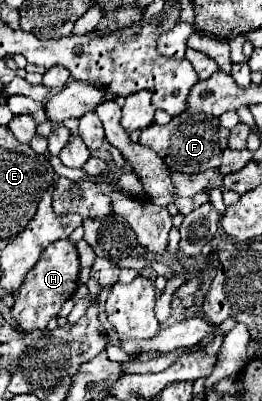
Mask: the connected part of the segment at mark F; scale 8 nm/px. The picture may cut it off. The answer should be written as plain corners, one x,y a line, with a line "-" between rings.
185,112
185,114
173,116
173,120
165,126
151,124
145,130
141,130
139,144
155,150
171,170
193,174
209,168
219,168
221,152
227,148
227,138
229,138
229,130
223,128
217,118
195,116

